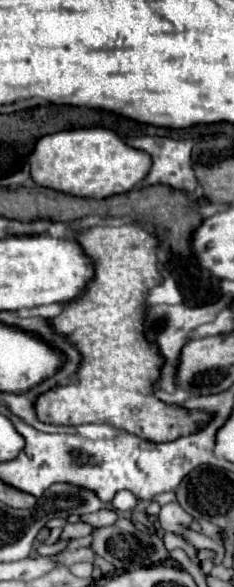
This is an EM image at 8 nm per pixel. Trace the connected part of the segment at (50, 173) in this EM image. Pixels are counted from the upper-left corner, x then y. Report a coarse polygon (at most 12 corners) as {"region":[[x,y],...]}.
{"region":[[114,130],[48,134],[32,156],[38,186],[72,196],[128,192],[148,152]]}

